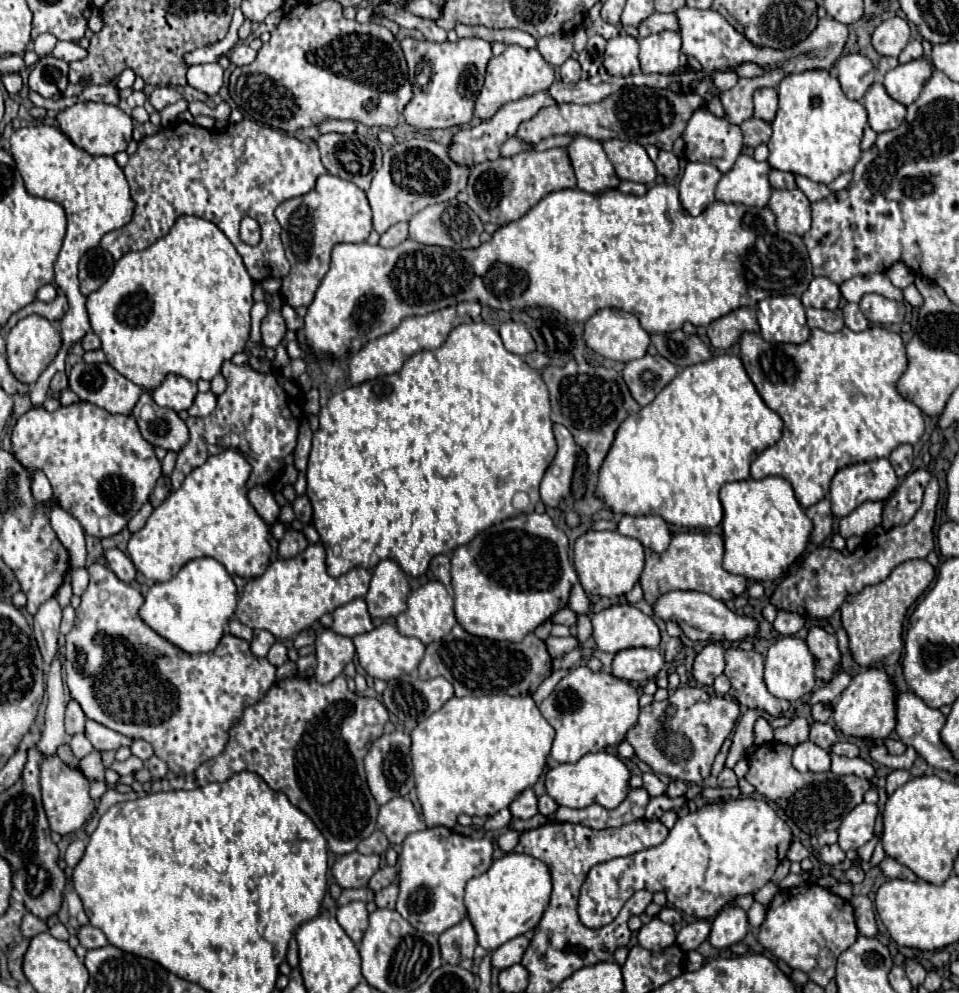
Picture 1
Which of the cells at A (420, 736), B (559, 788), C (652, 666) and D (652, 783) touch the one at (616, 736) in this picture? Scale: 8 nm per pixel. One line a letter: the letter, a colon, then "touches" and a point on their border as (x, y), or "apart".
A: touches (551, 726)
B: touches (584, 755)
C: touches (620, 678)
D: apart

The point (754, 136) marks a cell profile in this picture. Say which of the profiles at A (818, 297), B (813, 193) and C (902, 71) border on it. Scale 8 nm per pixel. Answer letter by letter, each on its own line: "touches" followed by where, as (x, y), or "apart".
A: apart
B: apart
C: apart

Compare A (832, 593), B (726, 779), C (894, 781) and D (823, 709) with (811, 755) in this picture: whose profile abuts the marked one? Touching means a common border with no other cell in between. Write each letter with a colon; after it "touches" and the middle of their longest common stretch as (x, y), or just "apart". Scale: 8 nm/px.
A: apart
B: apart
C: apart
D: apart

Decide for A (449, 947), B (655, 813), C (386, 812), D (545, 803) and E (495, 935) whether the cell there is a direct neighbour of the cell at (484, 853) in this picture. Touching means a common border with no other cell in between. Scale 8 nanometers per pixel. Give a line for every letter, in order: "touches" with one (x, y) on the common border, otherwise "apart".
A: touches (452, 926)
B: apart
C: touches (411, 833)
D: apart
E: touches (466, 884)

